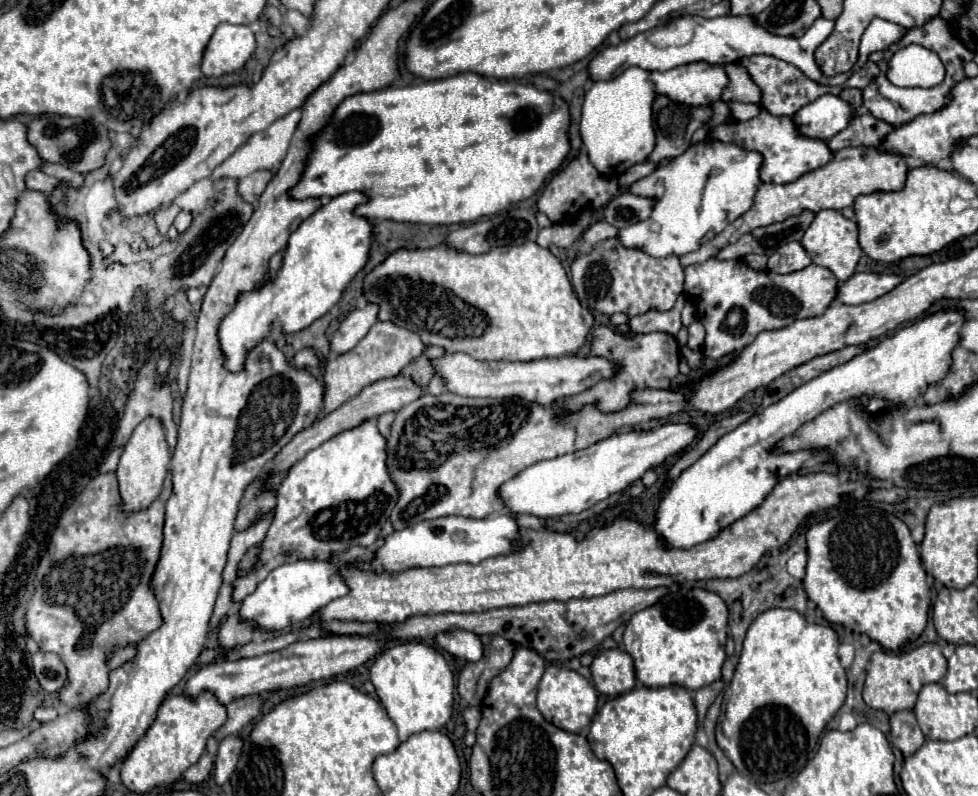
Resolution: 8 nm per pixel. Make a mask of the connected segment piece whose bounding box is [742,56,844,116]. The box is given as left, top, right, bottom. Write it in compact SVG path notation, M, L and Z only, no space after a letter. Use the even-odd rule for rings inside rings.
M752 56L748 60L742 60L742 64L748 68L752 80L762 90L762 106L776 116L792 116L802 106L814 102L816 98L820 98L824 94L840 94L844 90L844 86L822 86L822 84L810 80L808 76L804 76L796 66L784 64L782 60L776 60L774 56Z

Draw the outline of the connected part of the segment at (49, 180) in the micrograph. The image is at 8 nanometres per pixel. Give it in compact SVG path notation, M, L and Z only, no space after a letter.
M40 170L30 172L30 174L26 176L26 186L28 186L30 190L42 192L42 194L50 194L52 188L56 188L58 184L60 184L60 182L58 182L56 178L52 178L52 176L48 176L48 174L40 172Z

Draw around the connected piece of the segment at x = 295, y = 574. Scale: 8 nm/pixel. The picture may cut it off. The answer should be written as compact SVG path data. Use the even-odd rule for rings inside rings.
M298 560L282 564L274 568L266 580L258 584L258 588L244 598L240 604L242 618L254 618L260 628L264 630L282 630L296 622L304 622L312 618L320 608L328 602L346 596L348 584L340 576L340 566L336 562L322 562L322 560Z

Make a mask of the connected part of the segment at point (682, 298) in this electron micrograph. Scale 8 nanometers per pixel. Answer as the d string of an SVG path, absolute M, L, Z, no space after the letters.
M686 292L678 296L674 310L670 312L646 312L644 316L634 316L630 320L630 330L634 334L646 334L646 332L666 332L676 336L682 322L680 322L680 310L684 308L688 296Z

